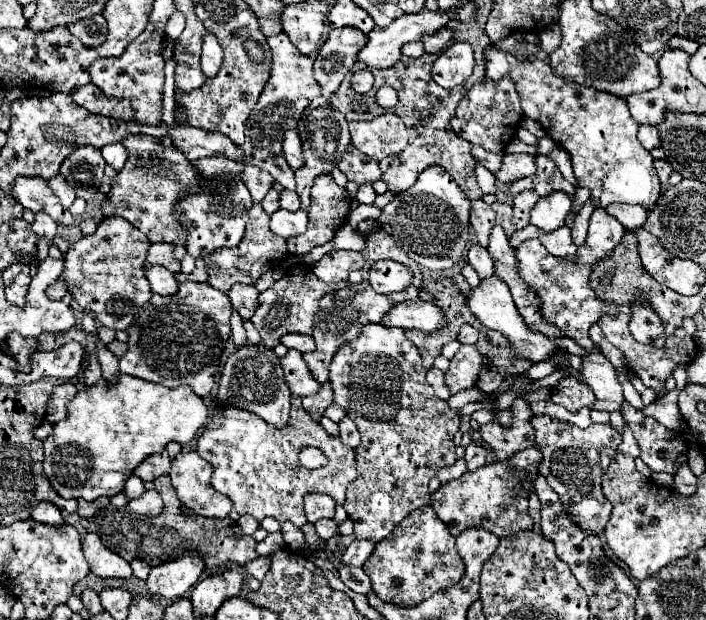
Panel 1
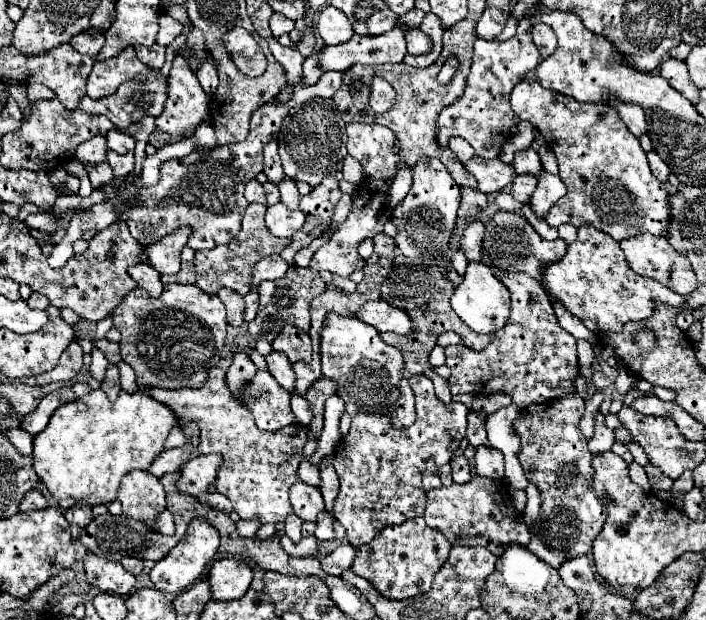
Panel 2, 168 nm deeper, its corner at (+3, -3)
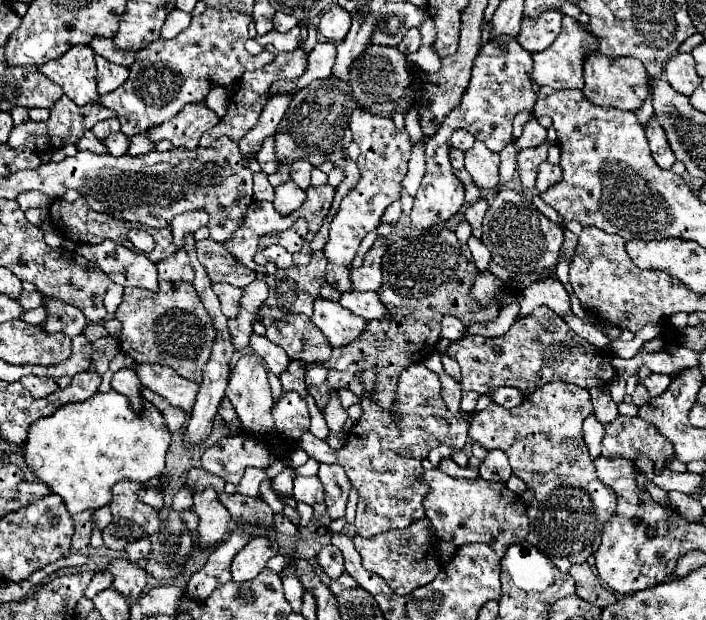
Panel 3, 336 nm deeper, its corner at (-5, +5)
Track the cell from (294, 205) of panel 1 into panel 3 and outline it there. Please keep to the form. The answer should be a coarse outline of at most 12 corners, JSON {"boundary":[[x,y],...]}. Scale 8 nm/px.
{"boundary":[[306,159],[290,165],[290,179],[300,189],[310,185]]}

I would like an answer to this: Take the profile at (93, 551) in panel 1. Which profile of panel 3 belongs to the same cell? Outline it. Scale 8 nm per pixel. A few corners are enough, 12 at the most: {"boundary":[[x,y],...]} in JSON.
{"boundary":[[126,559],[106,567],[112,587],[136,599],[146,587],[146,571]]}

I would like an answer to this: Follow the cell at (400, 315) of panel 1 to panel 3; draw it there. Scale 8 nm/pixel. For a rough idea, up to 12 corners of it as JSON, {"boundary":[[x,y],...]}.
{"boundary":[[376,291],[342,293],[340,305],[368,321],[390,317]]}

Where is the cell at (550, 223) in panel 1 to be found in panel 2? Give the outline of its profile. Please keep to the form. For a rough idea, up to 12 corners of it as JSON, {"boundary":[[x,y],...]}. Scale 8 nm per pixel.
{"boundary":[[542,173],[532,211],[544,217],[566,195],[558,175]]}

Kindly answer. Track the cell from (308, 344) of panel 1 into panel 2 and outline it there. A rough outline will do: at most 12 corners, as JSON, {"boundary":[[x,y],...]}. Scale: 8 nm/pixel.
{"boundary":[[282,327],[270,345],[290,363],[310,363],[310,335]]}

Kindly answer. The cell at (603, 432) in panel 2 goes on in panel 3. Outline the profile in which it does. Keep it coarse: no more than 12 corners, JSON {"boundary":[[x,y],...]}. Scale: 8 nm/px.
{"boundary":[[606,387],[590,389],[594,415],[602,425],[618,417]]}

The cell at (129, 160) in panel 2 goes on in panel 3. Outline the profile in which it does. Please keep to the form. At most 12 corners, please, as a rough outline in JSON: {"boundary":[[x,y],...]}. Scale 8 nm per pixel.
{"boundary":[[144,133],[132,137],[126,155],[150,153],[154,145]]}

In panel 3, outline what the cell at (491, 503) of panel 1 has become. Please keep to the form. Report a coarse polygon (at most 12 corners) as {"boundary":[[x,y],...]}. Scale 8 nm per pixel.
{"boundary":[[424,471],[438,537],[498,557],[528,535],[526,505],[504,483]]}

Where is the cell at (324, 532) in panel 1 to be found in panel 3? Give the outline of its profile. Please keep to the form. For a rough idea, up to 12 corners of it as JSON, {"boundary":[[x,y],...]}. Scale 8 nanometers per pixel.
{"boundary":[[322,463],[326,513],[344,517],[350,481],[338,465]]}

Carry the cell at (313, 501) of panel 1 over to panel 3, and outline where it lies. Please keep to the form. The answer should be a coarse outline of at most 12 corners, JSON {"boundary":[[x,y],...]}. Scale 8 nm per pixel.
{"boundary":[[296,477],[292,497],[316,505],[324,501],[318,477]]}

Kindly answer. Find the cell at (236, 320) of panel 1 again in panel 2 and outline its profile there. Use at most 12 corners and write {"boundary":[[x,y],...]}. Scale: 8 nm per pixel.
{"boundary":[[246,351],[234,353],[226,385],[242,403],[242,387],[256,375]]}

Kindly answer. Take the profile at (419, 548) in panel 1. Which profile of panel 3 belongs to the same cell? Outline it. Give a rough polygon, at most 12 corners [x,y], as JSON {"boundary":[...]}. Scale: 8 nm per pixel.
{"boundary":[[428,517],[352,541],[398,595],[440,571]]}

